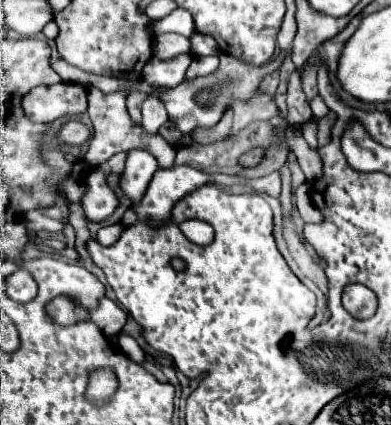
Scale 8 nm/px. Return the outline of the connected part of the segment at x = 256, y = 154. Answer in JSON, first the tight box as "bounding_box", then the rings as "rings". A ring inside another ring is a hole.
{"bounding_box":[240,149,264,167],"rings":[[[252,149],[252,151],[248,151],[248,153],[244,153],[240,157],[240,165],[244,165],[244,167],[256,167],[262,161],[262,157],[264,157],[262,149]]]}

